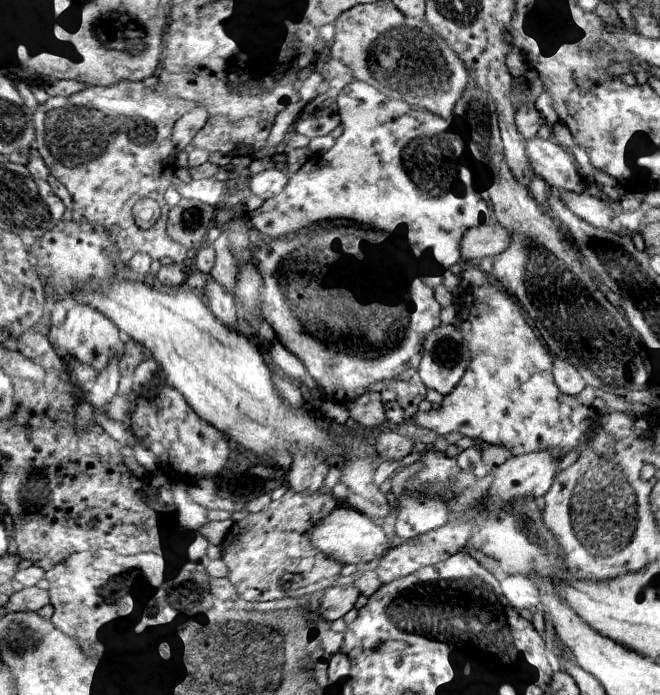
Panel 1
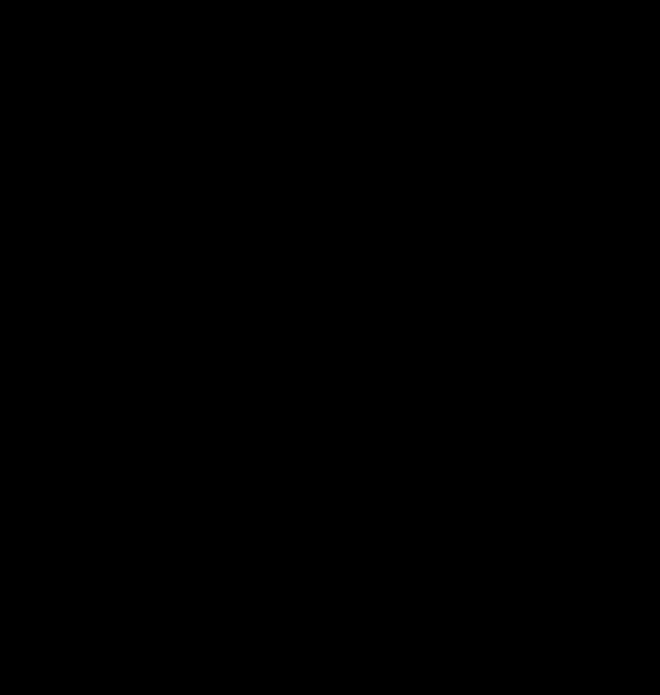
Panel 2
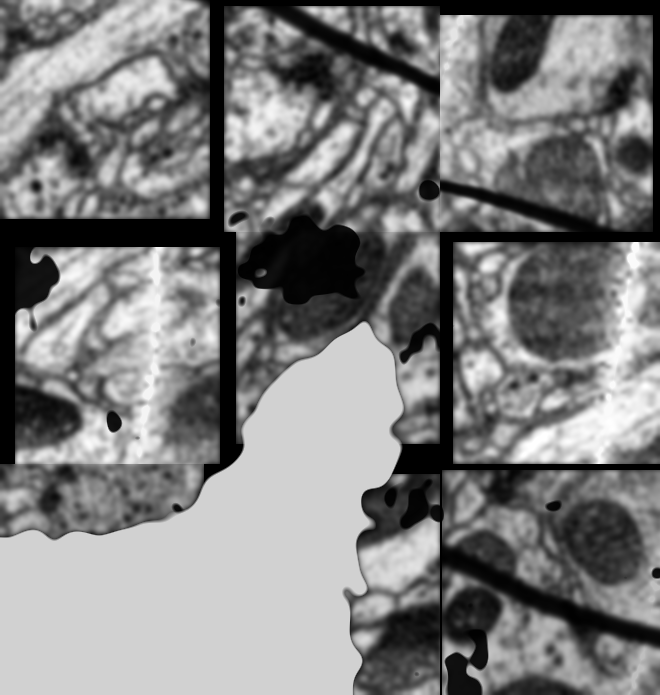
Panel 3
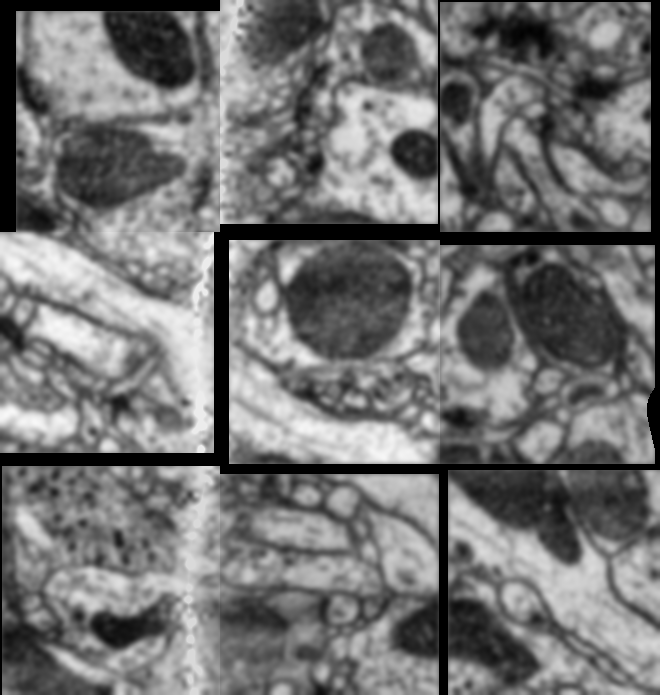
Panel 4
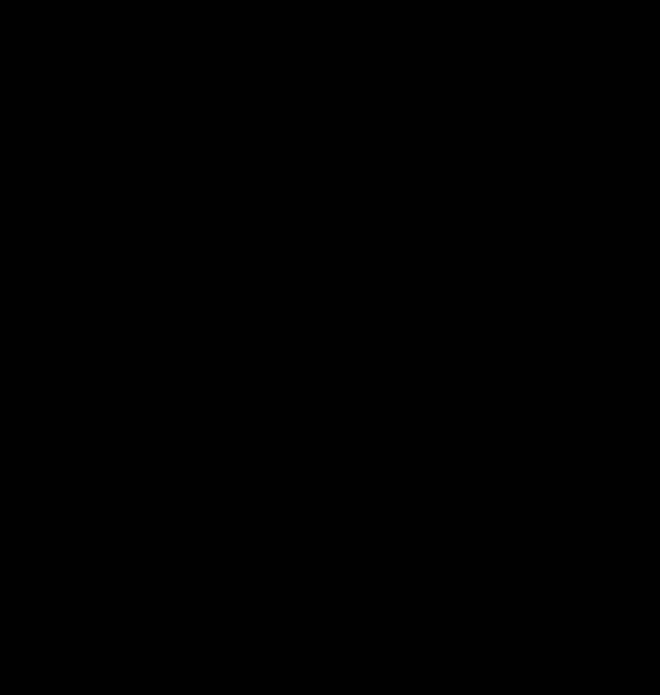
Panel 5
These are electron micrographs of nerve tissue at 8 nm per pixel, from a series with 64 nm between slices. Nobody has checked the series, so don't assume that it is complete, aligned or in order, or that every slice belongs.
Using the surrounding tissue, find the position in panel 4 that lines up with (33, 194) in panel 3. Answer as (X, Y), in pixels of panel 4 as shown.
(168, 439)

